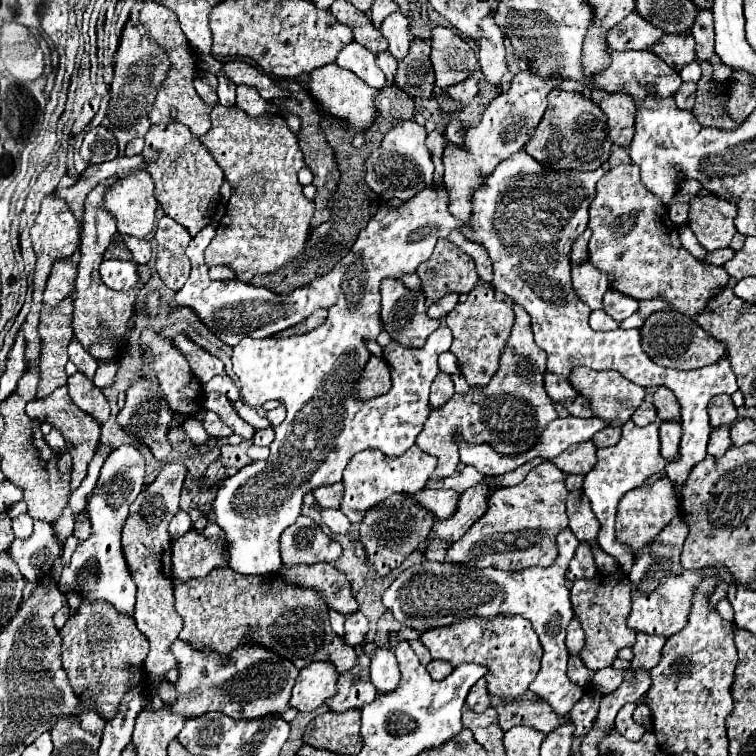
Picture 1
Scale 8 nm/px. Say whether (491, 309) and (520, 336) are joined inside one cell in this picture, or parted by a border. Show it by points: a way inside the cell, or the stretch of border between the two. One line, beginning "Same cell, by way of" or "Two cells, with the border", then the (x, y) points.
Two cells, with the border (470, 386), (488, 385), (491, 377), (497, 372), (500, 354), (507, 344), (511, 327), (514, 323), (513, 303)

